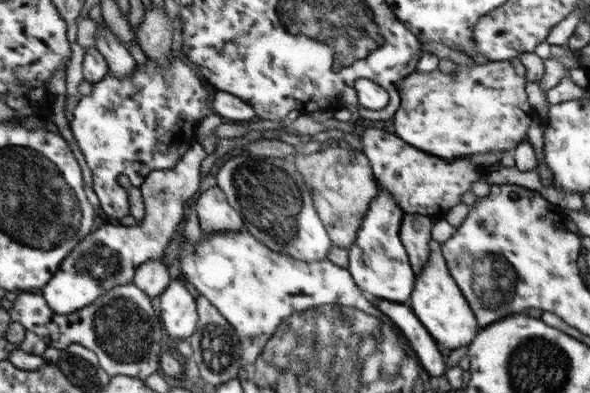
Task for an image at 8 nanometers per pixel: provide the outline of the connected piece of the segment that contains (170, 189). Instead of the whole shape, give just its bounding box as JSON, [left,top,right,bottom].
[41,140,208,314]

